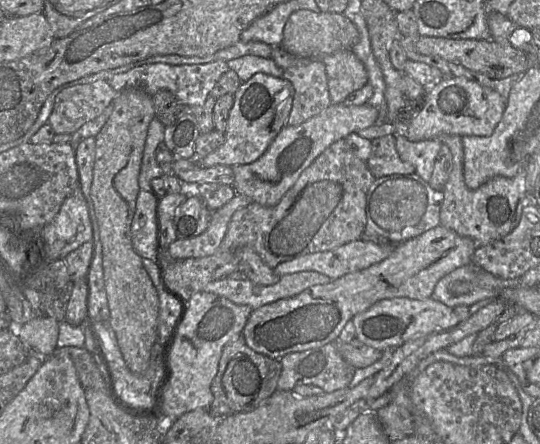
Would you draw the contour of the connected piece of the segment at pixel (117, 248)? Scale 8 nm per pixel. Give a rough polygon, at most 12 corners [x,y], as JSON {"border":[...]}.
{"border":[[118,92],[90,194],[127,367],[148,368],[159,296],[131,223],[152,96]]}

